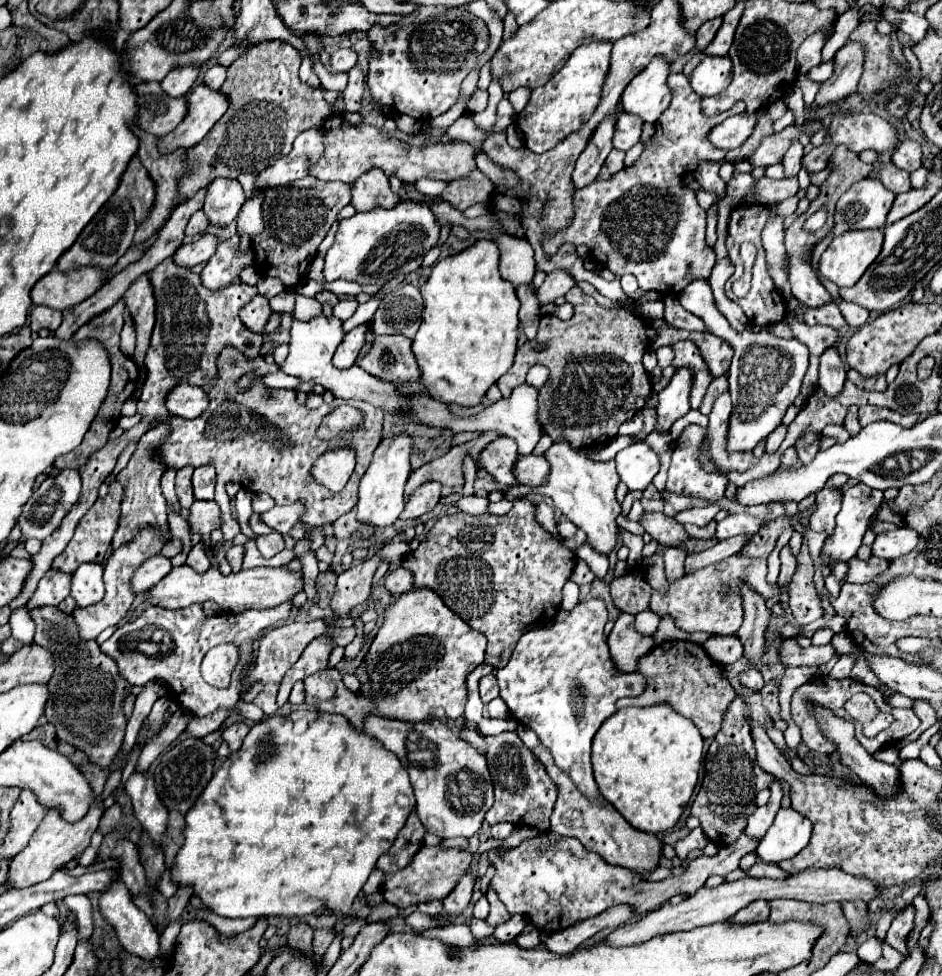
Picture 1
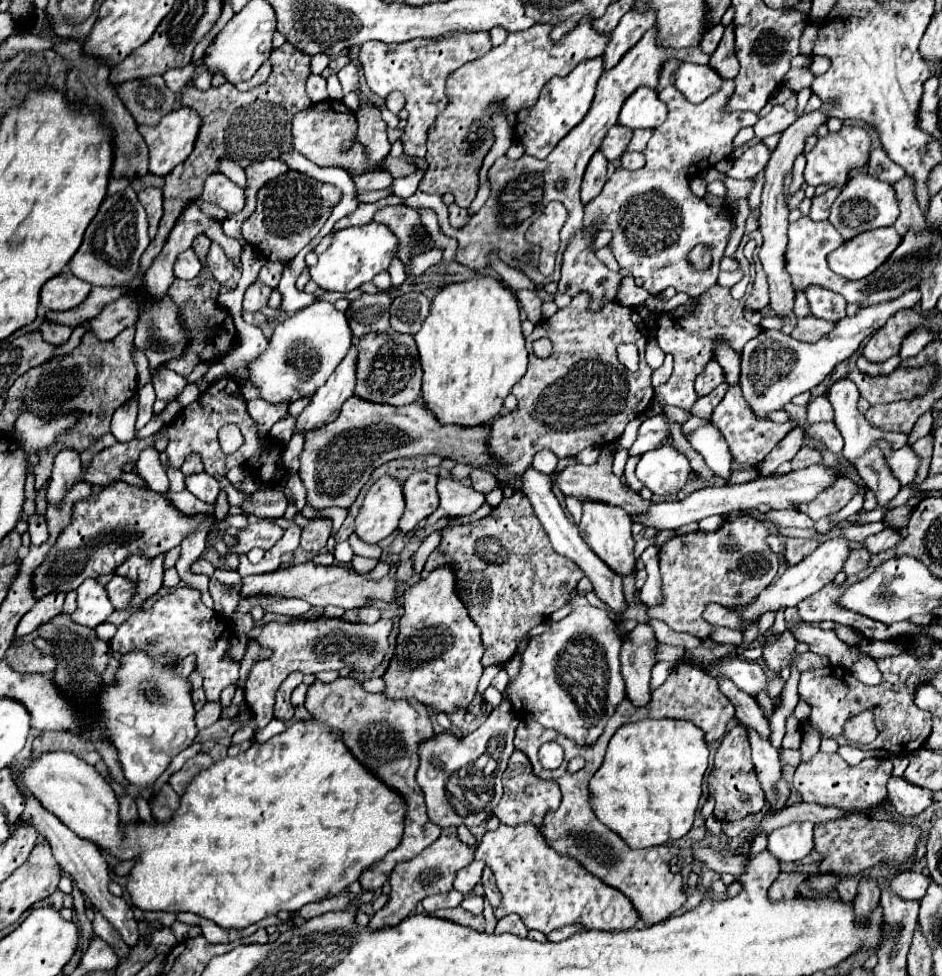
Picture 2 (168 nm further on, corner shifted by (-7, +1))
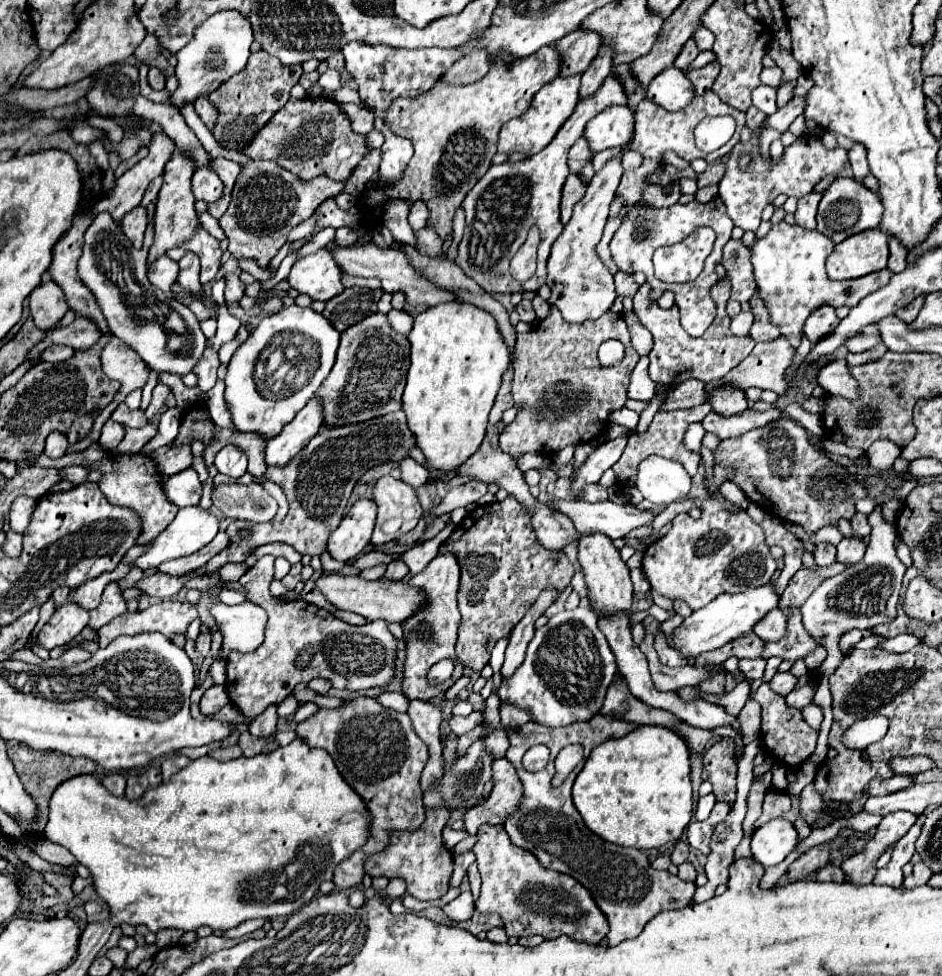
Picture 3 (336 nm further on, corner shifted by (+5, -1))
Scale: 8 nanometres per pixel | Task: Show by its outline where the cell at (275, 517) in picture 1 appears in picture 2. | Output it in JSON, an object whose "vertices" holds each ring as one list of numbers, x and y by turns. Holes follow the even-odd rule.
{"vertices":[[259,520,255,524,249,524,237,534,237,544,231,544,229,552,247,554,251,548,269,550,281,536,283,536,283,528,277,522]]}

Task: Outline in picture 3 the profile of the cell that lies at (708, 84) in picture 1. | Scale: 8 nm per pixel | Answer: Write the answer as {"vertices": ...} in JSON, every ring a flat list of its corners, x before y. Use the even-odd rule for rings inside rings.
{"vertices":[[665,68,659,72,649,88,647,88,647,100,661,106,667,112,675,112,685,108,693,98,693,84,689,78,677,70,677,68]]}

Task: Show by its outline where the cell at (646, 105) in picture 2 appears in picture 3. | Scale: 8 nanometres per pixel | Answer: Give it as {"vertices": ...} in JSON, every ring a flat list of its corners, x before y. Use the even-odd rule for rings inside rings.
{"vertices":[[611,106,587,122,583,136,589,142,591,156,601,150,627,144,633,136,635,114,627,106]]}

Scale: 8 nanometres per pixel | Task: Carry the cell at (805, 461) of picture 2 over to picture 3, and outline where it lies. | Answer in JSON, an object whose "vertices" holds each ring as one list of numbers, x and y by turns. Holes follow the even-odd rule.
{"vertices":[[785,416,743,436,721,440,713,450,713,458,713,476,705,478,709,494,717,492,725,480,731,480,761,510,779,520,799,524,809,534,825,526,837,526,843,518,851,520,857,512,855,502,869,494,853,472,811,446,805,428]]}

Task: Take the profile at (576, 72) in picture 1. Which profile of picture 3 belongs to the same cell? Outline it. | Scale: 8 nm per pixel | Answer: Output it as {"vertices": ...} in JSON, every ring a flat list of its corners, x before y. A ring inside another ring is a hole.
{"vertices":[[569,76,569,78,555,78,547,82,535,96,529,110,503,124,499,132,499,148,497,152,511,154,511,152,529,152,537,154,541,152,557,134,557,130,563,126,563,122,573,114,577,102,579,102,579,78,581,76]]}

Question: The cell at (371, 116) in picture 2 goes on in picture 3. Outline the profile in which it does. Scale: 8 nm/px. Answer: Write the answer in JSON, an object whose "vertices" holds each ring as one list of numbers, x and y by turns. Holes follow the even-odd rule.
{"vertices":[[271,160,247,162,241,164,241,168,243,174,239,176,239,180,235,180,231,204,227,212,221,216,219,226,229,240,227,250,233,258,253,260,261,268,265,268,271,262,271,258,279,252,291,228,307,220,321,202,325,202,331,196,337,196,345,186,345,182,333,182,327,176,317,176,305,182]]}

